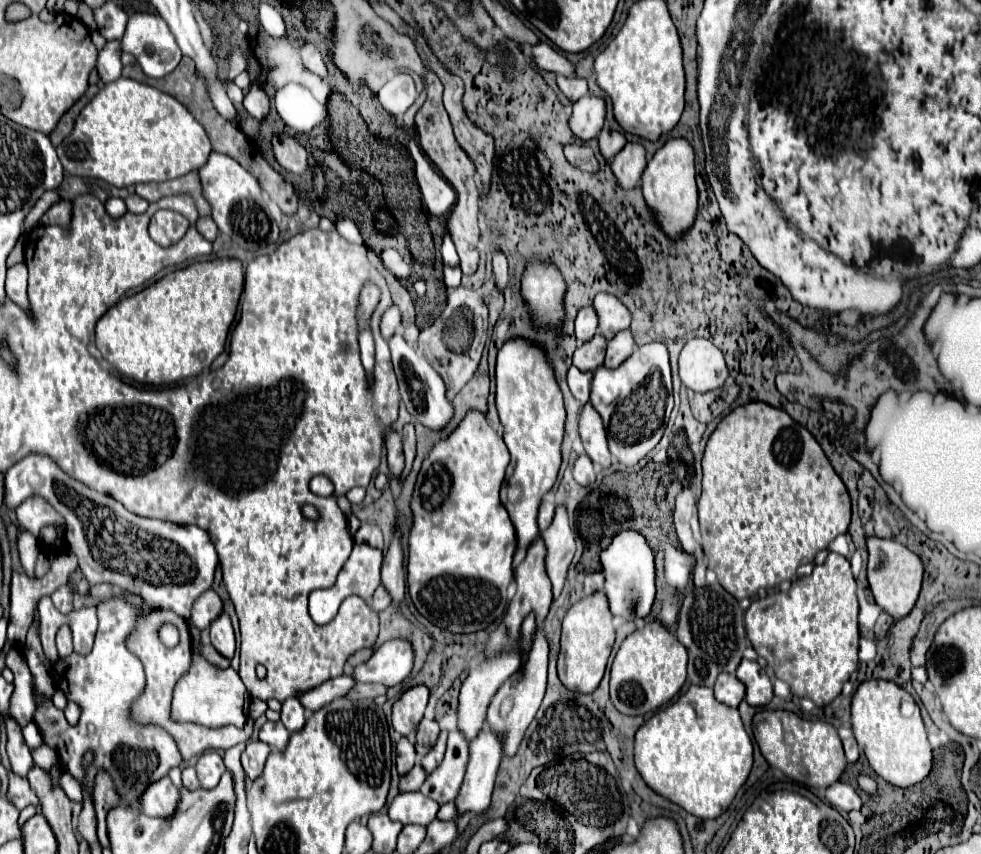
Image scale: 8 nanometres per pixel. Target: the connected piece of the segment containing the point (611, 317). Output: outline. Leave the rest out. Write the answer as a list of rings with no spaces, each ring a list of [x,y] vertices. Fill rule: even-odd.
[[[597,294],[593,302],[597,316],[599,316],[599,330],[601,334],[611,340],[617,332],[629,328],[631,312],[611,294]]]

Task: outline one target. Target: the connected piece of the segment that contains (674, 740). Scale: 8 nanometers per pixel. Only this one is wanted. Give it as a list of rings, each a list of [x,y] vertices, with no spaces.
[[[689,686],[685,694],[681,694],[673,704],[659,710],[651,720],[647,720],[635,734],[635,768],[645,780],[645,784],[681,806],[689,814],[697,818],[717,818],[721,816],[729,804],[733,802],[737,790],[749,776],[753,764],[753,746],[743,728],[741,716],[735,708],[727,708],[713,698],[711,688]]]

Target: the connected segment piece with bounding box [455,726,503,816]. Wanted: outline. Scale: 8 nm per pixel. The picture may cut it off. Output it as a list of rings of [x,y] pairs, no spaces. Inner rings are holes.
[[[485,726],[483,732],[479,732],[479,736],[469,744],[469,762],[465,780],[455,798],[457,816],[465,812],[477,816],[489,808],[501,756],[503,752],[499,738]]]

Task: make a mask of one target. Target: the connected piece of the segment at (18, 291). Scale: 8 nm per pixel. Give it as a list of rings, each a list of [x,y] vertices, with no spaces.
[[[25,262],[15,264],[13,268],[7,270],[7,296],[21,306],[23,310],[29,310],[29,300],[27,300],[27,266]]]

